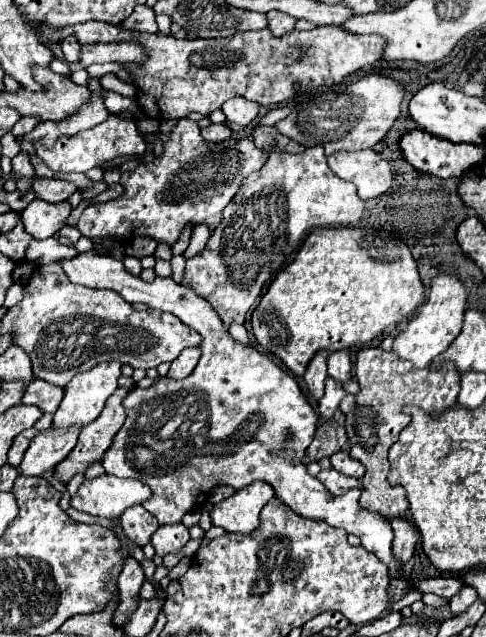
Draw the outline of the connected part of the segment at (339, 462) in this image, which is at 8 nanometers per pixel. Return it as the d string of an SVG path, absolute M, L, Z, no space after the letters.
M338 451L330 457L330 463L332 467L342 473L342 475L348 475L348 477L356 477L356 479L362 479L364 477L364 465L356 459L352 459L346 451Z

